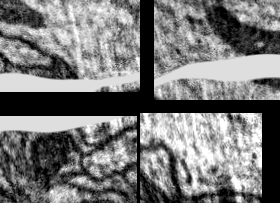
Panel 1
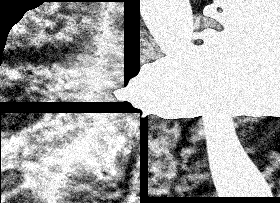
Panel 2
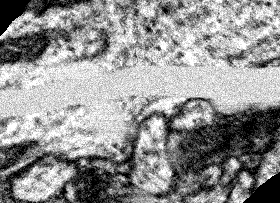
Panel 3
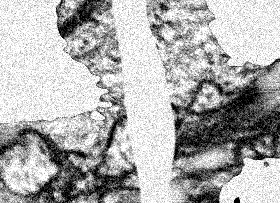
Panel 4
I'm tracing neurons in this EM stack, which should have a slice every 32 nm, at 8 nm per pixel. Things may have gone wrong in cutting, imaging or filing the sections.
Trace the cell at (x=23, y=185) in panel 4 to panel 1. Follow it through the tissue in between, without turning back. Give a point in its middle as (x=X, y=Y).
(x=19, y=52)

